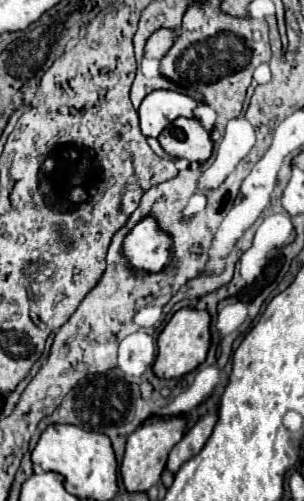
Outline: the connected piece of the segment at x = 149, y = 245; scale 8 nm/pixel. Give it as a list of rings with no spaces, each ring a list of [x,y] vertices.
[[[146,215],[126,233],[122,253],[132,269],[158,273],[174,259],[172,245],[170,233],[160,227],[154,215]]]

